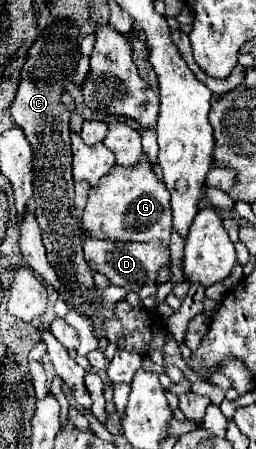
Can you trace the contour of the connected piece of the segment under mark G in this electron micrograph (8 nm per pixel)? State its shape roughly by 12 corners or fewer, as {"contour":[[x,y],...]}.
{"contour":[[143,154],[113,166],[83,210],[83,232],[165,246],[171,204]]}

